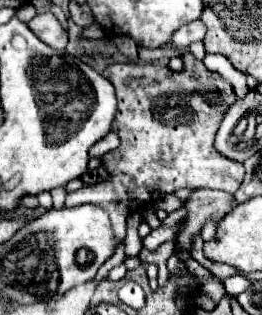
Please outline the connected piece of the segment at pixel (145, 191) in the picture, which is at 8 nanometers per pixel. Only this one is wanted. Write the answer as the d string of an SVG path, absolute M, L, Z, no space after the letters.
M184 51L182 61L184 61L182 71L172 71L168 67L160 67L158 63L148 63L148 65L124 63L124 65L108 65L102 73L114 85L116 97L118 97L118 113L116 113L112 131L120 137L120 147L102 157L104 167L110 173L110 179L104 183L96 183L96 185L68 193L66 207L78 207L82 203L90 203L90 205L106 209L116 243L122 243L126 237L126 217L128 217L126 209L130 209L130 205L158 201L162 195L168 195L180 187L186 187L186 189L206 187L206 189L236 193L236 189L242 183L244 165L234 159L224 157L214 147L216 131L228 107L236 101L234 89L224 77L220 77L214 71L208 71L202 61L194 59L192 53Z

